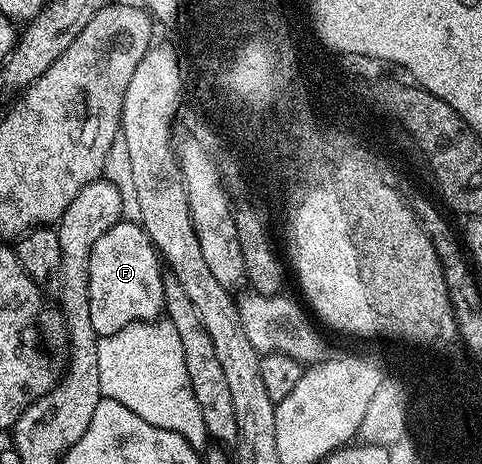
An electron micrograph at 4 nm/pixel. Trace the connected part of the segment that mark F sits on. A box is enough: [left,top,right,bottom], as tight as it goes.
[88,222,166,338]

